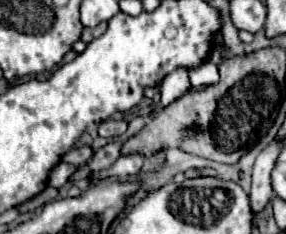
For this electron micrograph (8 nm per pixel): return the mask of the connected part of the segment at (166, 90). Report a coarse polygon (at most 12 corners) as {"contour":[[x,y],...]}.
{"contour":[[174,70],[162,82],[160,106],[190,88],[188,70]]}

